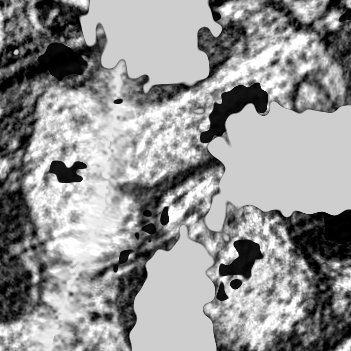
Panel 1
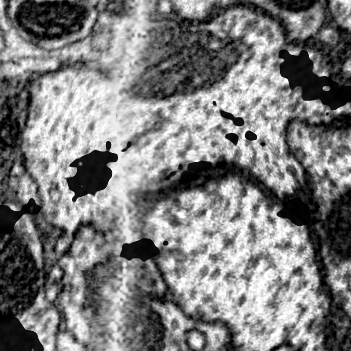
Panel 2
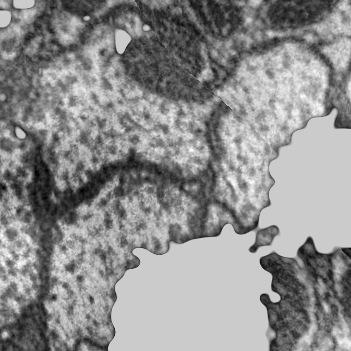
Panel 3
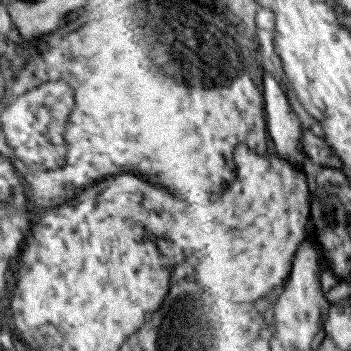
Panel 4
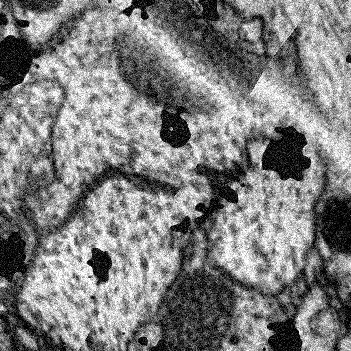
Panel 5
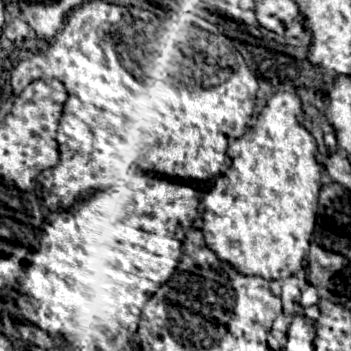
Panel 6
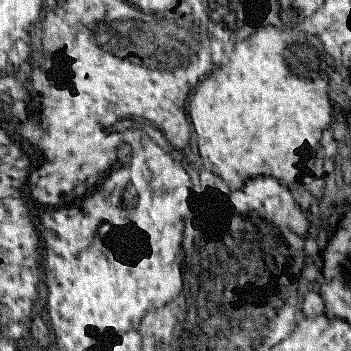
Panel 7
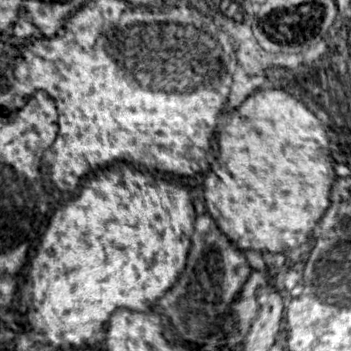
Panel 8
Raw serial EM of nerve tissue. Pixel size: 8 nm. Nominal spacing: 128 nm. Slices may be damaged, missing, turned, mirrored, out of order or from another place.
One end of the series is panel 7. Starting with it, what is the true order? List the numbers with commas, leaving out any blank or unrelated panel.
7, 3, 2, 8, 1, 6, 5, 4

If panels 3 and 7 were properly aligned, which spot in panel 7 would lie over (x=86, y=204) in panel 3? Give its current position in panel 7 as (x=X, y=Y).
(x=89, y=206)

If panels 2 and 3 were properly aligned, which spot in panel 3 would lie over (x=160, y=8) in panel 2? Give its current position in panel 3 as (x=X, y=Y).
(x=180, y=2)

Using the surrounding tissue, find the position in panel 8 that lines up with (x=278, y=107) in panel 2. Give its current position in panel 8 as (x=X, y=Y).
(x=61, y=99)

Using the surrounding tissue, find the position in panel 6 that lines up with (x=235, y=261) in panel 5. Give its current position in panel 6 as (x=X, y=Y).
(x=229, y=264)

